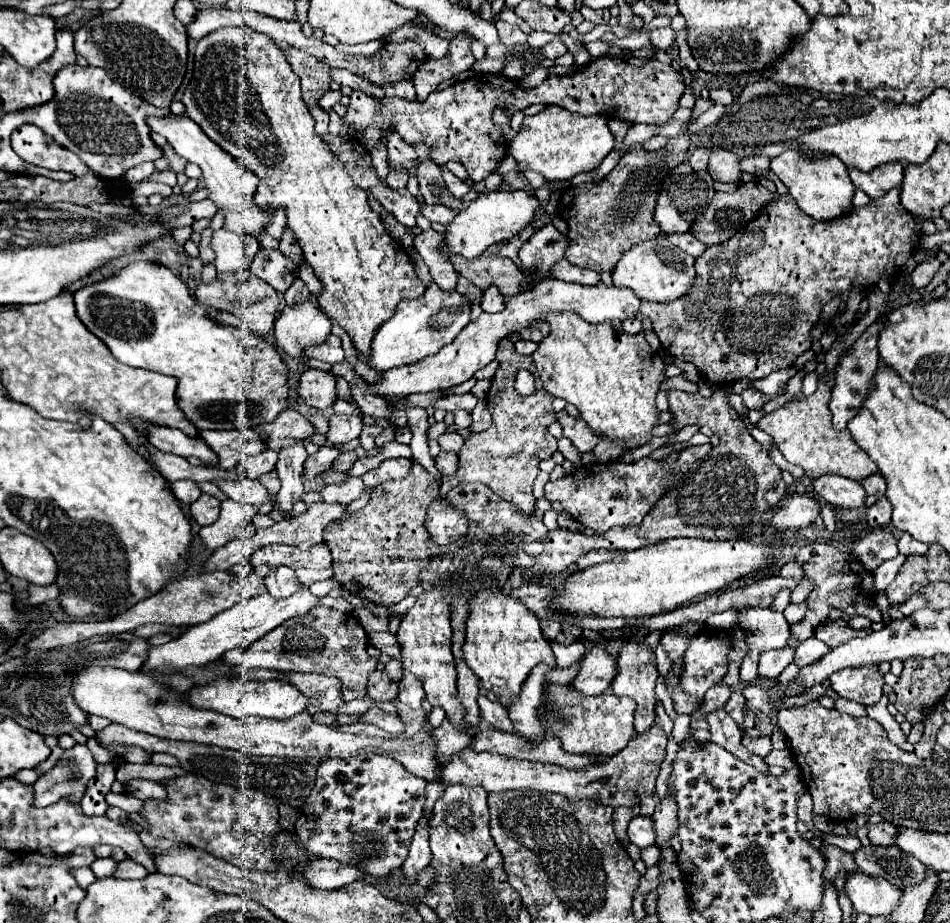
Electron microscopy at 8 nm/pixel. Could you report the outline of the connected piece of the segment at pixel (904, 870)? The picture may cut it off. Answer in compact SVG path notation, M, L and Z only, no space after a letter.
M866 845L852 853L856 867L872 877L884 877L896 887L916 885L924 879L924 865L912 855L904 855L896 845Z

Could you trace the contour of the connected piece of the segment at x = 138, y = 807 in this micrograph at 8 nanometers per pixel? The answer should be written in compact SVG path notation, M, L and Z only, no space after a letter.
M108 793L106 803L124 809L128 815L130 815L130 813L138 813L138 815L140 815L140 813L144 811L144 803L142 803L140 799L136 799L136 797L128 797L128 795L124 795L124 793L120 793L120 795Z

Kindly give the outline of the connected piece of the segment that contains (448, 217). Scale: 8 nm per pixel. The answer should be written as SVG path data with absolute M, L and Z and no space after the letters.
M422 205L422 211L420 211L428 221L432 223L442 223L442 225L448 225L454 217L456 217L456 211L446 207L446 205Z

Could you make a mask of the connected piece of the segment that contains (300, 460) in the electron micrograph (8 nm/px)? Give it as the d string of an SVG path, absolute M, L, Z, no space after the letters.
M292 443L288 447L282 447L278 451L278 475L280 475L280 491L278 491L278 507L280 511L290 511L294 501L300 499L300 495L304 493L302 487L302 471L304 471L304 461L308 457L304 443Z

